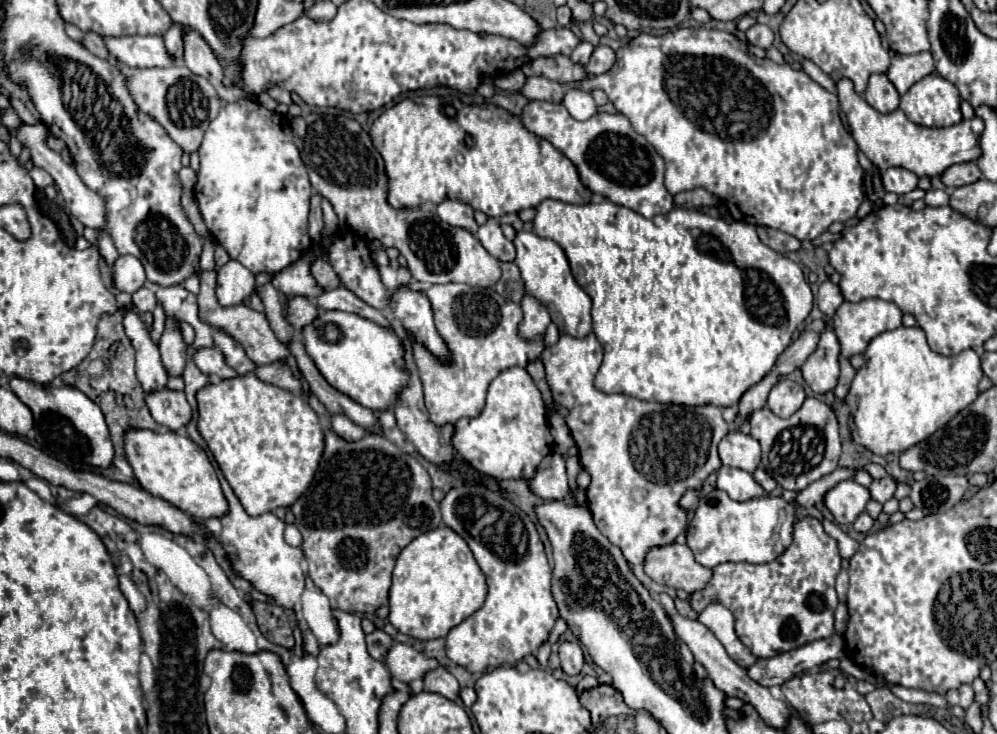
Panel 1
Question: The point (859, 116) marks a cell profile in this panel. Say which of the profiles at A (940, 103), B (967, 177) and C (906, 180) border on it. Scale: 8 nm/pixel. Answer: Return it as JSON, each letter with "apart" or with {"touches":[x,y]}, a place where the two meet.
{"A":{"touches":[926,125]},"B":{"touches":[958,163]},"C":{"touches":[905,169]}}

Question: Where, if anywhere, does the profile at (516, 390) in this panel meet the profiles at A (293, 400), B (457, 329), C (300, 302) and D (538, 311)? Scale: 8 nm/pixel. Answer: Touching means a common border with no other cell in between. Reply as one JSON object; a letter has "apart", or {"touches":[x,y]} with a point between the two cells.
{"A":"apart","B":{"touches":[487,391]},"C":"apart","D":"apart"}

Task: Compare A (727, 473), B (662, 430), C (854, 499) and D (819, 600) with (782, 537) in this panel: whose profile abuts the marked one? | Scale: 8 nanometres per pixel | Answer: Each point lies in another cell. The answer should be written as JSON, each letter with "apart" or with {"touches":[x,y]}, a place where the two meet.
{"A":{"touches":[736,499]},"B":{"touches":[688,522]},"C":"apart","D":{"touches":[761,563]}}

